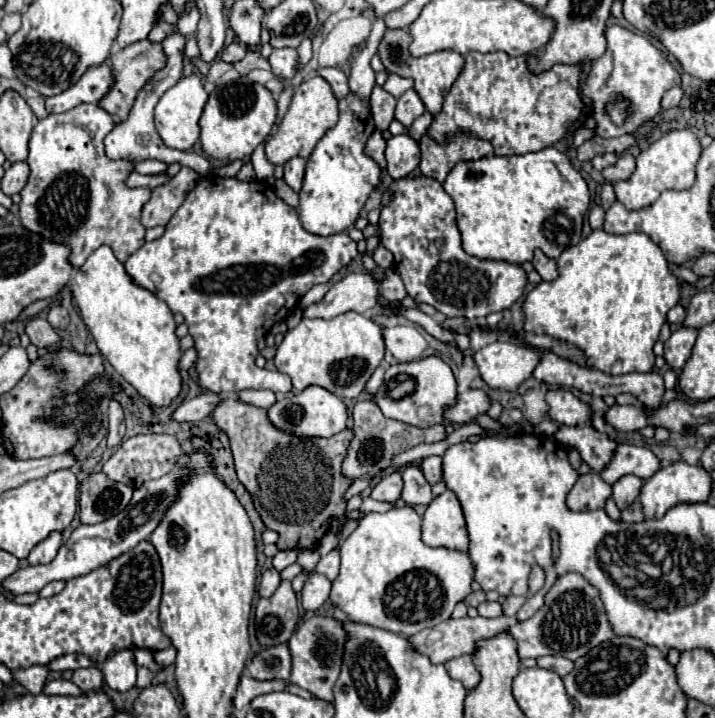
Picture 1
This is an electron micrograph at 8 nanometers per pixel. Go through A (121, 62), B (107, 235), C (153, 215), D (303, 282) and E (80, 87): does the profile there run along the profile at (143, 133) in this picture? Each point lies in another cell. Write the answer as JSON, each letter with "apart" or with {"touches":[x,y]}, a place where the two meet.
{"A":{"touches":[146,82]},"B":{"touches":[105,152]},"C":{"touches":[191,169]},"D":{"touches":[206,175]},"E":"apart"}

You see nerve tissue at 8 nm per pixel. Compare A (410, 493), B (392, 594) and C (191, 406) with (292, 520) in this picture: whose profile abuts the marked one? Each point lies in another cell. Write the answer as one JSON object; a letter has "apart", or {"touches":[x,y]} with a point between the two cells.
{"A":"apart","B":"apart","C":{"touches":[215,406]}}

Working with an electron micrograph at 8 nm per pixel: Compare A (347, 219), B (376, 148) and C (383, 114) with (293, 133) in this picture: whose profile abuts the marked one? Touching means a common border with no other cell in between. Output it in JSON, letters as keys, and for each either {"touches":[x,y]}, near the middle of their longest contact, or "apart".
{"A":{"touches":[327,130]},"B":"apart","C":"apart"}

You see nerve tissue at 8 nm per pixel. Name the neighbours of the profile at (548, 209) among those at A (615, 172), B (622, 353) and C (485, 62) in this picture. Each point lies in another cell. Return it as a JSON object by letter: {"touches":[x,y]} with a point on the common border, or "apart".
{"A":"apart","B":{"touches":[567,248]},"C":{"touches":[522,153]}}

